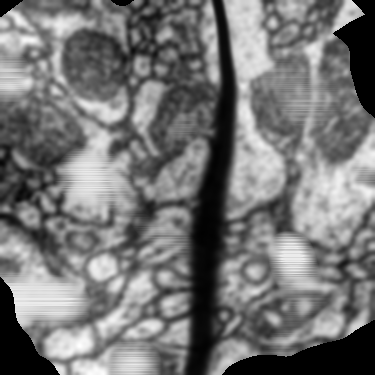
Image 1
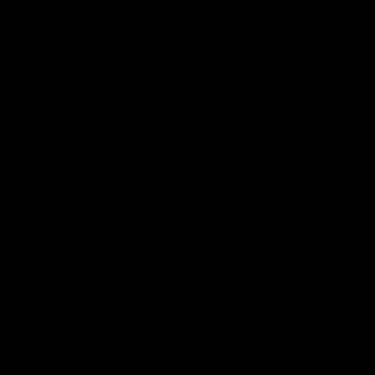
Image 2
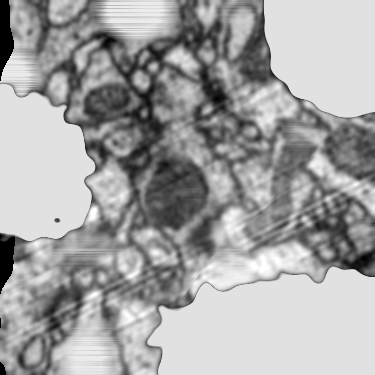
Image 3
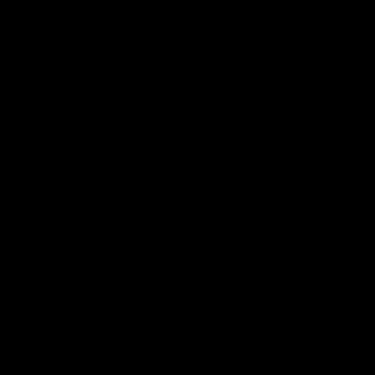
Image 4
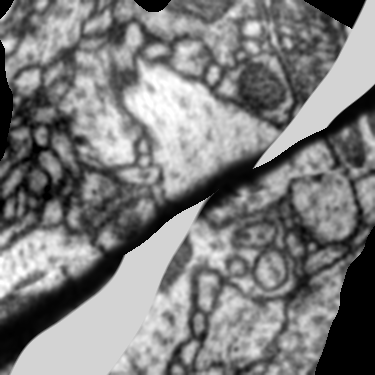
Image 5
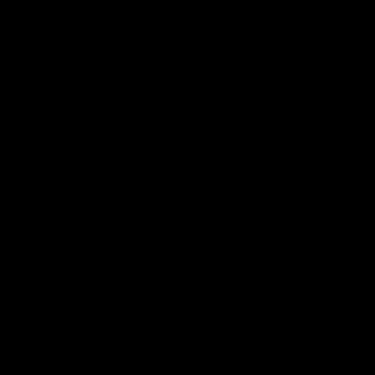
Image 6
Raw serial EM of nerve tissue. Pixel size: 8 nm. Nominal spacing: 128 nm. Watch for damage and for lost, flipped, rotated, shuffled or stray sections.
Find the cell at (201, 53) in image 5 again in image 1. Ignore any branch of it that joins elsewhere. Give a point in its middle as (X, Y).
(288, 34)

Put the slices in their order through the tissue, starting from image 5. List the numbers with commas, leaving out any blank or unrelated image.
5, 1, 3

